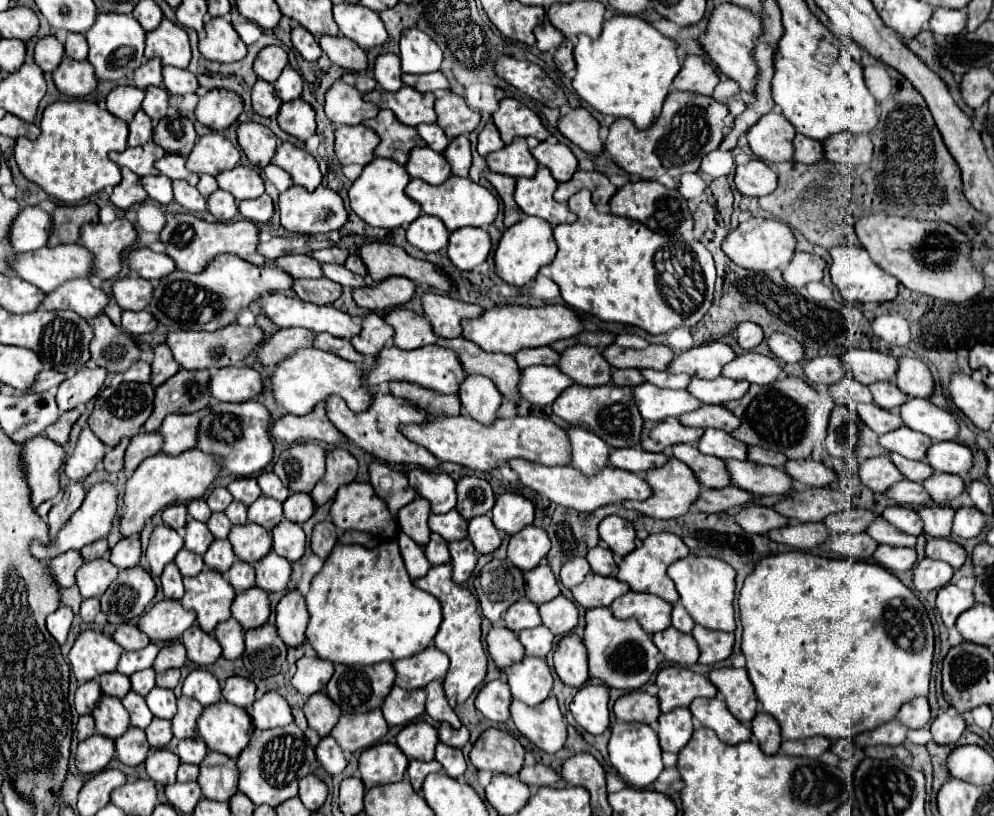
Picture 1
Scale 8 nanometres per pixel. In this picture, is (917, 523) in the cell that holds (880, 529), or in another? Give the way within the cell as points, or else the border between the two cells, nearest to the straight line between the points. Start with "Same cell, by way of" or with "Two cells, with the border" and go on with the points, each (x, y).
Two cells, with the border (881, 515), (889, 524), (898, 528), (901, 532), (918, 537)

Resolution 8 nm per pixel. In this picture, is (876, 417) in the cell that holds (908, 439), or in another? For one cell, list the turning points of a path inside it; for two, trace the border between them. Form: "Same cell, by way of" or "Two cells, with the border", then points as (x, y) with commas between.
Two cells, with the border (878, 437), (883, 436), (883, 434), (888, 434), (893, 430), (897, 430), (897, 428), (902, 428), (904, 425)

